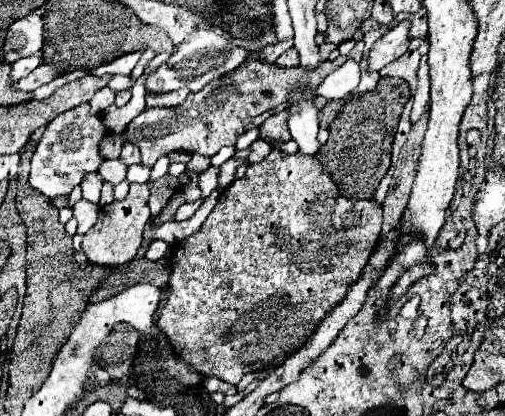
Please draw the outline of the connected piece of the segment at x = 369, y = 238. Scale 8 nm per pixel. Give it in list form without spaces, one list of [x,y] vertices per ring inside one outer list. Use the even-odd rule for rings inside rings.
[[[272,149],[266,159],[262,159],[256,165],[250,165],[244,177],[236,179],[228,189],[222,191],[216,207],[212,209],[208,219],[202,223],[200,231],[196,231],[194,235],[190,235],[188,239],[180,241],[174,247],[172,273],[170,273],[170,281],[168,281],[168,297],[166,297],[166,305],[162,307],[156,325],[168,337],[176,355],[188,363],[190,371],[196,371],[204,377],[218,377],[230,385],[238,385],[238,381],[246,373],[256,373],[256,371],[262,371],[268,367],[282,365],[282,361],[286,361],[286,357],[294,355],[314,335],[318,323],[324,321],[326,311],[332,311],[346,297],[348,287],[352,287],[356,283],[358,275],[362,275],[362,269],[366,267],[374,247],[378,245],[380,227],[382,227],[380,203],[376,203],[374,199],[350,201],[350,199],[340,197],[338,189],[334,187],[334,181],[322,169],[322,163],[316,157],[302,155],[300,151],[288,155],[280,149]]]

